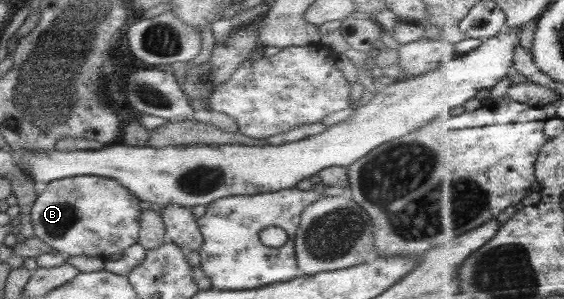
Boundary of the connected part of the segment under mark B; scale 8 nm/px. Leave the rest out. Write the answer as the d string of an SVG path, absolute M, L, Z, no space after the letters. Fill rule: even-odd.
M84 175L46 183L45 189L35 196L29 217L33 228L33 238L49 245L56 253L66 257L83 254L87 257L107 259L109 255L119 255L130 245L137 244L141 212L139 200L114 179Z

